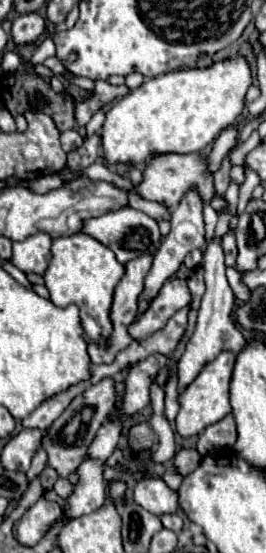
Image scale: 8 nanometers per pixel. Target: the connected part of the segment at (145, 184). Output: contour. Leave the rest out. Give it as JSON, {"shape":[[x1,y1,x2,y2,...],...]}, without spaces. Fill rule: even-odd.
{"shape":[[156,153,154,157,150,157,146,161,146,167,142,171,142,183,134,185,134,191,140,193,144,199,162,203,162,205,166,205,170,209,178,207,178,203,186,197,186,193,190,189,200,195,204,205,214,207,218,215,222,211,226,211,228,203,226,203,224,197,216,195,212,173,208,171,208,159,202,153,186,153,186,155,180,155,180,153]]}

